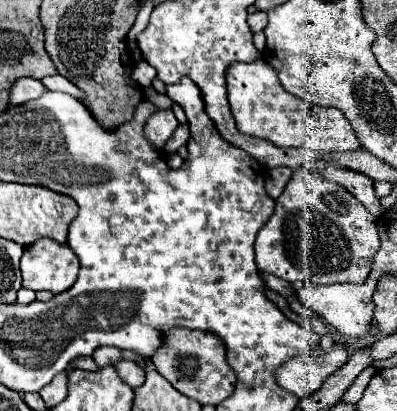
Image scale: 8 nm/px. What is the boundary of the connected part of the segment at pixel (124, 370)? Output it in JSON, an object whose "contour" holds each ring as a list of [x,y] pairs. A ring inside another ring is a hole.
{"contour":[[[122,359],[116,364],[115,368],[123,381],[132,389],[141,386],[146,379],[145,371],[133,361]]]}

